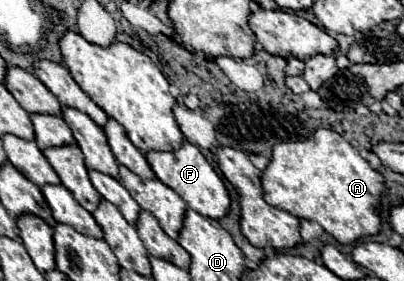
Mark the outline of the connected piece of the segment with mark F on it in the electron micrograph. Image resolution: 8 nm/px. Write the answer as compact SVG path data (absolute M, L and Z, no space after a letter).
M184 141L182 147L174 149L174 151L148 151L146 159L148 159L152 171L156 173L156 177L162 183L166 183L168 187L172 187L188 203L188 207L192 207L200 215L210 217L210 219L220 219L228 213L228 207L230 207L228 191L226 191L222 179L216 175L216 171L204 159L204 155L200 153L200 149L196 145Z

